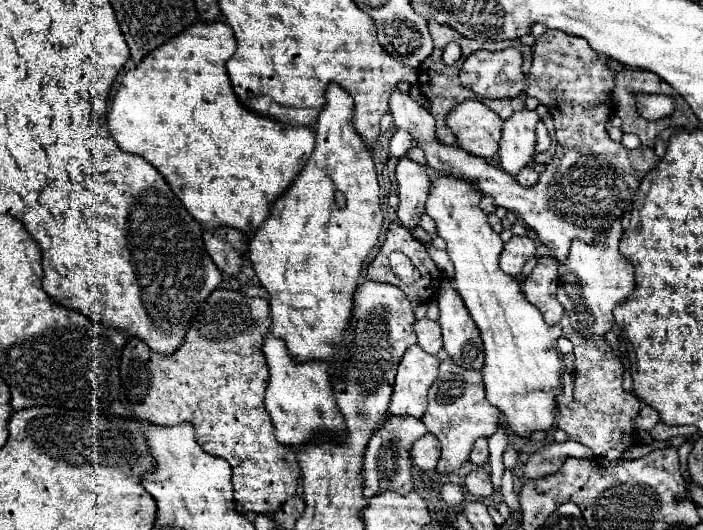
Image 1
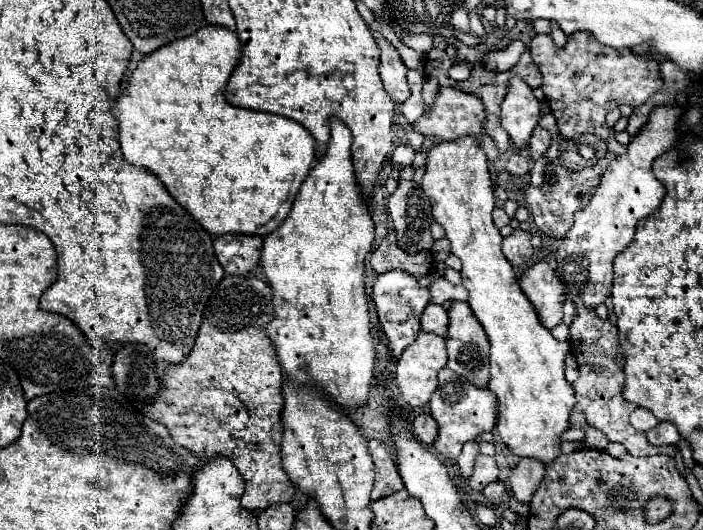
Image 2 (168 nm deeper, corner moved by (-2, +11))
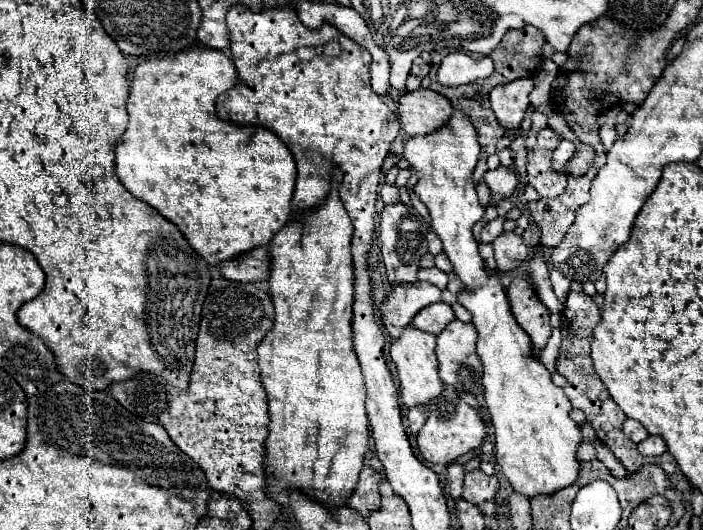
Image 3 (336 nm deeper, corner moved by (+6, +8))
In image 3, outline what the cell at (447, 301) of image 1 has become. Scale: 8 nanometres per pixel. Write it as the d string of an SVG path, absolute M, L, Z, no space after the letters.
M452 320L440 334L438 334L438 366L440 366L440 378L444 384L454 386L458 392L470 392L474 396L482 394L482 364L476 354L476 342L478 332L474 324L466 324L460 320Z

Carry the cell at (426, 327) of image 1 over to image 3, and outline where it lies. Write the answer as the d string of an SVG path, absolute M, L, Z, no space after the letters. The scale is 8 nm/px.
M436 302L436 304L430 304L426 308L422 308L412 324L424 332L430 332L430 334L440 334L446 324L454 318L454 312L452 312L452 306L450 304L444 304L444 302Z

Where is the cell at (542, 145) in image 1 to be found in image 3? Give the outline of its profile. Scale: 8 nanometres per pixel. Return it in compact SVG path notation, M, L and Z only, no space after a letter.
M544 128L538 132L538 144L534 152L528 154L526 178L528 178L528 184L534 186L542 198L556 198L566 188L566 174L556 172L550 164L550 156L558 146L558 142L560 142L560 136L554 130Z

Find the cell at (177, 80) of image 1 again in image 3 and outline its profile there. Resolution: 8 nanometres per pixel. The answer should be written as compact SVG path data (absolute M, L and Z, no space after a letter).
M206 46L186 48L174 58L140 62L128 98L130 122L116 144L116 176L124 188L172 220L210 266L256 246L266 246L288 222L296 182L296 162L272 130L240 128L240 124L228 124L216 116L216 96L234 84L236 66L232 60L222 50Z

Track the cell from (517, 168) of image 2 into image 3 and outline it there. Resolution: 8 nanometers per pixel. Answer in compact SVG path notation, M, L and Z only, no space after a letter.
M498 166L496 170L488 170L484 174L484 182L494 192L494 202L496 202L496 200L508 198L514 192L514 188L518 184L518 176L516 176L516 172L512 168Z

